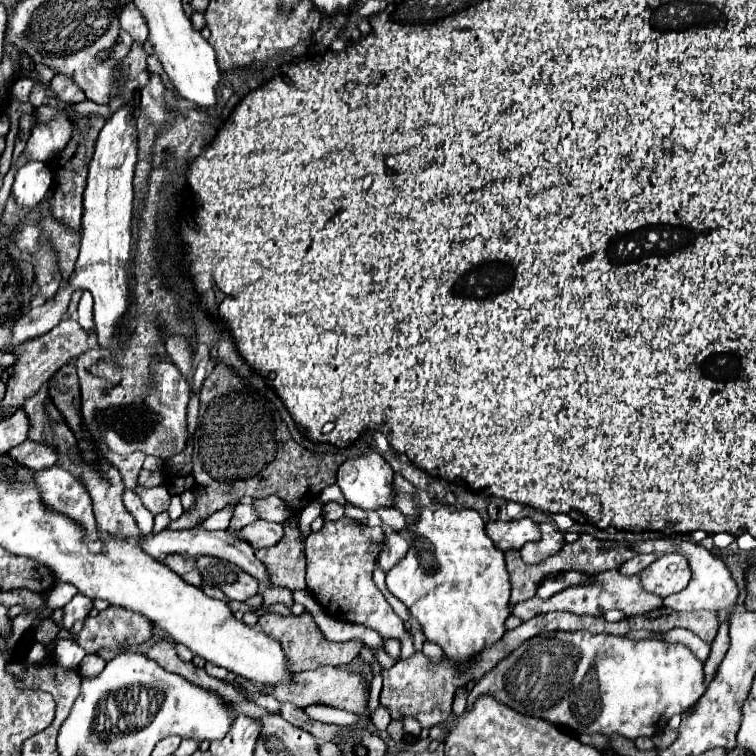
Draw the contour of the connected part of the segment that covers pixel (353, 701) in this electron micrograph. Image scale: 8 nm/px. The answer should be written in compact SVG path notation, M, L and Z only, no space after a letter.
M324 666L318 670L306 670L294 674L294 684L278 684L278 688L268 690L260 688L262 694L272 694L278 702L290 702L300 708L306 708L310 704L324 704L324 706L334 706L342 708L354 714L368 712L368 694L366 694L366 684L360 676L346 672L344 668L334 668L334 666Z

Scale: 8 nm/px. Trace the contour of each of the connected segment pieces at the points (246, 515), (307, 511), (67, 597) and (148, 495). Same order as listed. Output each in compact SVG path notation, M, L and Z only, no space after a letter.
M236 504L234 514L232 514L232 520L230 520L230 526L226 528L226 532L228 532L228 534L232 534L232 530L240 530L240 528L244 528L246 524L254 522L256 518L258 518L258 516L256 516L256 512L254 512L254 508L252 508L252 506Z
M316 500L316 502L308 504L308 506L302 510L302 514L298 516L298 522L302 524L302 530L306 532L306 536L310 534L310 524L312 524L320 514L322 514L322 506L324 506L324 504Z
M59 583L48 597L48 609L64 607L78 593L77 588L68 583Z
M136 486L134 492L140 496L142 504L144 504L154 516L156 516L158 512L166 512L168 506L170 506L170 492L166 490L166 486L156 486L156 488L148 488L148 490L144 490L142 486Z

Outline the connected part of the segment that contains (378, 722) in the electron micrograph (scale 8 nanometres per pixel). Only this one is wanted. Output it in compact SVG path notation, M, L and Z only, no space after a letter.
M380 706L380 708L370 716L370 720L374 722L374 726L376 726L378 732L384 732L384 730L388 728L388 724L390 724L390 714L386 712L386 708Z

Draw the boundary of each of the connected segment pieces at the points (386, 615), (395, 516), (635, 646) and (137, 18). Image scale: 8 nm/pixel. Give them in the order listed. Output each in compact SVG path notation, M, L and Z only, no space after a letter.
M346 518L324 522L320 532L306 538L306 586L328 616L352 624L364 624L384 638L398 638L402 660L406 660L414 654L412 636L404 630L402 620L394 614L392 606L372 580L378 548L382 548L382 532L382 526L370 528L360 522L348 522Z
M378 508L376 510L382 518L382 522L390 528L390 530L396 530L396 532L404 532L406 530L406 516L402 516L402 512L398 512L398 508Z
M550 632L534 636L516 648L508 658L498 662L468 694L466 710L478 696L492 696L516 712L544 718L558 726L568 726L576 734L620 734L620 736L654 736L664 730L666 722L682 710L696 704L706 692L704 662L684 644L660 640L628 640L610 634L590 632Z
M132 2L124 4L124 10L120 14L120 28L126 30L136 42L146 42L146 38L148 38L148 28L146 28L144 16Z

